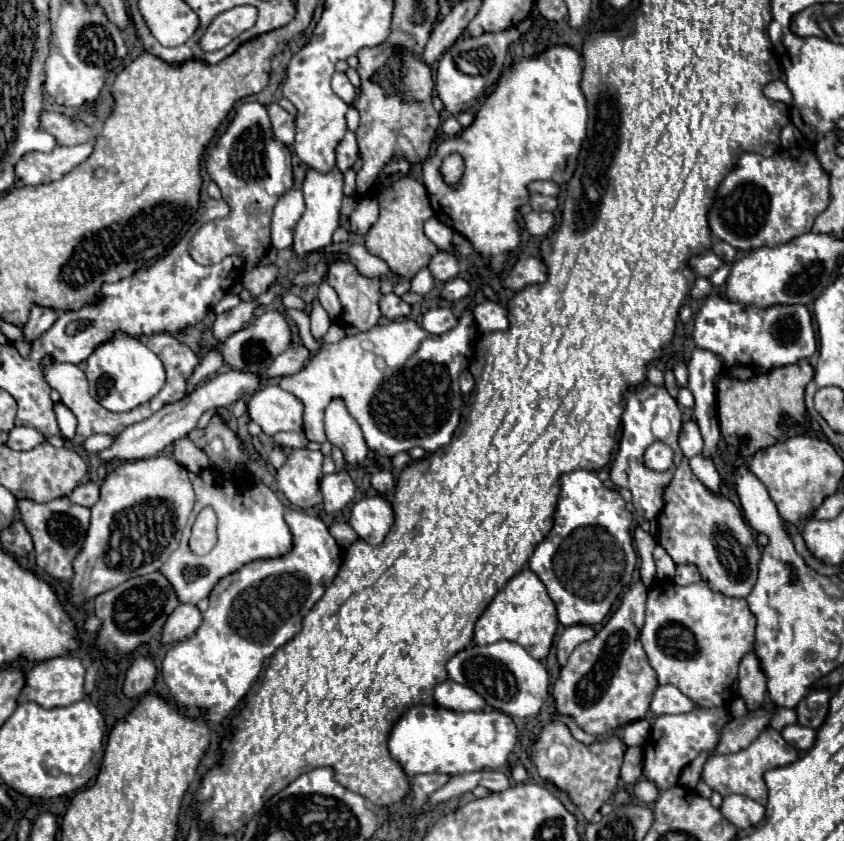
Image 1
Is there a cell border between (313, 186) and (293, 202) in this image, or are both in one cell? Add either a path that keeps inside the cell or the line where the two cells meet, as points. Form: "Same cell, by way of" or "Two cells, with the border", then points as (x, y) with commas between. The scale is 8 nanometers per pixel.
Two cells, with the border (291, 247), (295, 224), (299, 221), (299, 218), (303, 215), (303, 212), (306, 208), (306, 206), (304, 205), (304, 194), (302, 189)

